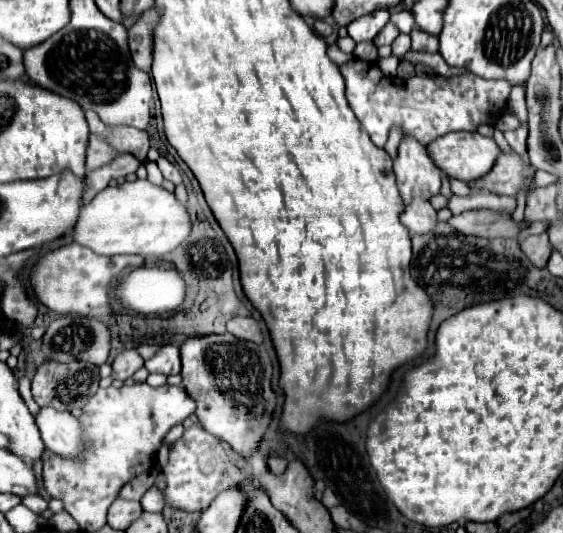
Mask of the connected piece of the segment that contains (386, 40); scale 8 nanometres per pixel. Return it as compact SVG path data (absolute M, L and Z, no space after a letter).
M388 22L382 30L380 30L380 34L374 38L374 44L376 46L384 46L384 44L392 44L394 42L394 38L400 34L400 30L396 28L396 24L392 24L392 22Z

